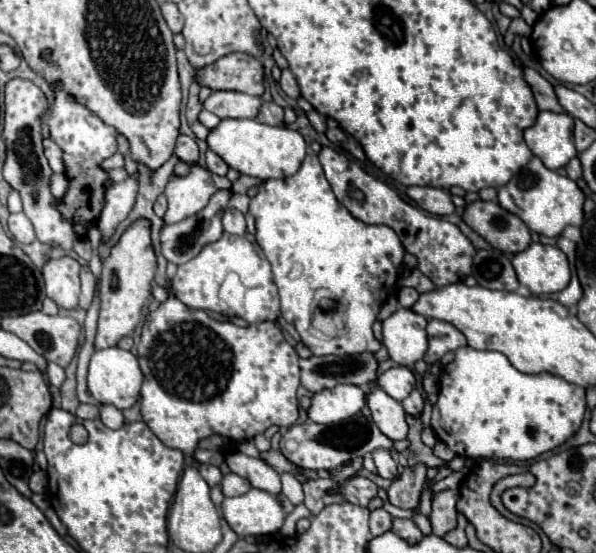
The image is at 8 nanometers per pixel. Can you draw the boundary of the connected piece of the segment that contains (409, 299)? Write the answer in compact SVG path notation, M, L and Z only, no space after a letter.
M402 287L402 289L398 291L398 303L400 303L402 307L406 307L406 309L410 309L410 307L416 303L416 299L418 299L418 291L412 289L412 287Z

